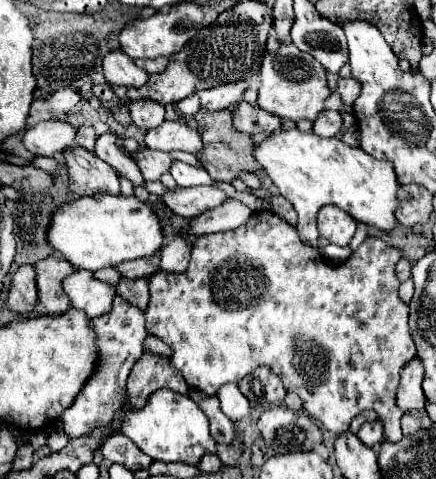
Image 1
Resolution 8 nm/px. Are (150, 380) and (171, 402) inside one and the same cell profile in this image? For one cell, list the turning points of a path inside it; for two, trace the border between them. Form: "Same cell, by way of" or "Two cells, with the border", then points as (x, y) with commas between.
Two cells, with the border (126, 411), (141, 410), (148, 403), (152, 394), (161, 389), (173, 390), (174, 392), (188, 395)

